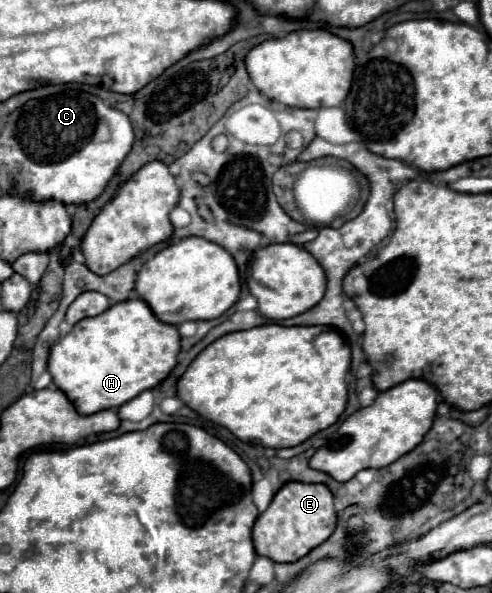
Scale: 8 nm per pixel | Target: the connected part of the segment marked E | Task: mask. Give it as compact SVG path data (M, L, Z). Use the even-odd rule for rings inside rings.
M287 482L273 498L269 508L259 514L255 526L253 526L253 544L255 552L259 556L271 558L273 562L297 562L305 554L309 554L313 548L323 544L335 530L337 514L333 506L333 494L325 484L303 484L303 482Z

